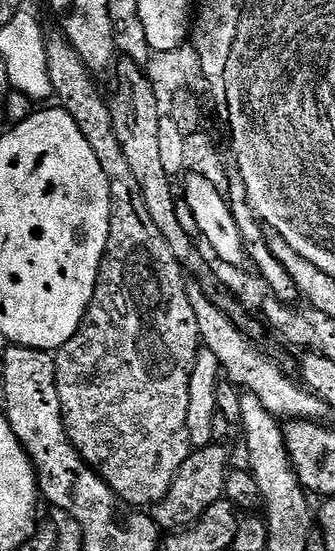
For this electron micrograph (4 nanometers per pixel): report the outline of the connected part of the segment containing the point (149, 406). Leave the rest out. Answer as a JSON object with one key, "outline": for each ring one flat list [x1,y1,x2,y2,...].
{"outline":[[49,39,44,42,44,48,46,51,47,75,50,76,53,97,56,100,61,100,58,101,60,108,65,109,67,115,71,115,71,119,75,119,75,127,79,127,79,131,83,131,83,139,87,139,87,143,91,143,91,151,95,151,95,159,99,159,99,167,103,167,103,175,107,175,109,180,109,194,111,195,109,238,99,267,93,298,73,338,62,349,56,350,55,353,57,390,59,391,61,414,65,420,65,430,70,443,77,448,77,454,88,463,89,468,94,469,98,477,102,477,113,488,114,493,124,504,126,501,127,504,133,505,129,507,145,507,145,504,148,506,165,496,169,484,173,482,173,476,179,471,179,467,183,467,183,463,191,455,191,446,187,435,187,403,191,395,191,371,195,367,195,359,199,348,195,311,191,307,191,299,187,299,187,291,185,290,186,274,183,272,180,263,175,259,171,247,167,247,167,239,163,239,159,227,155,227,155,222,151,220,151,215,147,211,147,203,143,203,143,191,139,191,139,183,135,180,135,175,127,163,127,155,123,155,123,147,119,147,119,139,115,135,115,127,113,126,113,115,109,111,106,98,101,98,101,93,97,90,96,83,93,82,96,81,94,74,89,72,89,68,79,59,79,55,70,47,68,41,64,39,51,41]]}

